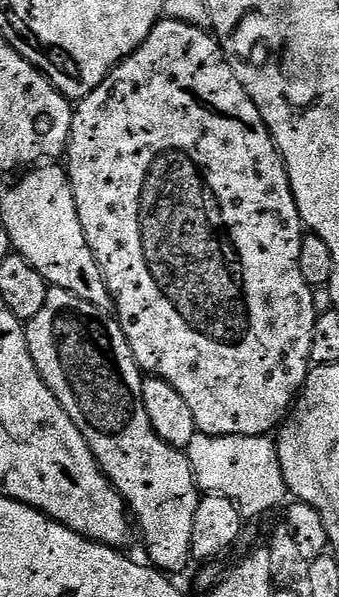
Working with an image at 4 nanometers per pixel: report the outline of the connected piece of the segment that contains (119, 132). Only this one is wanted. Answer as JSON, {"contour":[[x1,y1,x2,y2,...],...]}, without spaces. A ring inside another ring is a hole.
{"contour":[[169,18,159,20,141,46,130,56,127,56,125,60,121,60,106,75,104,82,100,82,100,86,96,86,96,90,92,90,92,94,88,94,84,99,77,101,73,128,70,131,69,160,68,175,70,177,70,184,74,188,76,210,80,214,80,224,86,235,86,241,96,258,96,262,108,282,113,309,115,311,116,309,118,310,118,312,116,311,116,319,122,325,124,334,128,338,128,346,132,350,139,368,142,369,147,377,159,376,164,382,171,384,184,397,184,402,188,402,188,407,192,410,192,418,196,418,196,426,201,435,265,436,273,433,285,421,290,409,294,407,298,393,302,390,302,383,306,381,306,376,312,367,310,363,310,351,312,350,312,330,314,329,314,321,316,319,316,311,314,312,314,296,316,296,316,292,315,289,310,287,308,282,304,282,304,274,300,274,300,246,302,245,302,237,304,235,304,225,298,213,294,195,292,194,286,161,283,160,281,152,275,146,274,138,271,136,268,126,256,106,256,102,252,102,252,98,244,90,242,83,236,78,236,74,232,70,225,52,222,51,222,45,218,43,217,36,211,34,205,27,196,24,189,24,188,22,180,22,179,20]]}

